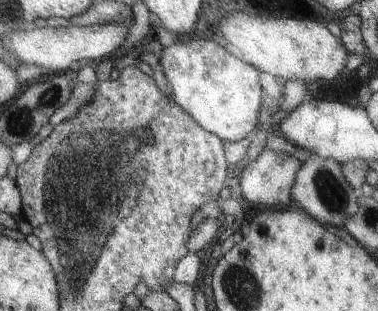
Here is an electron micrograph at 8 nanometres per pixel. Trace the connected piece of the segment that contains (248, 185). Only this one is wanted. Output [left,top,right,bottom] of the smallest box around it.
[235,150,309,206]

